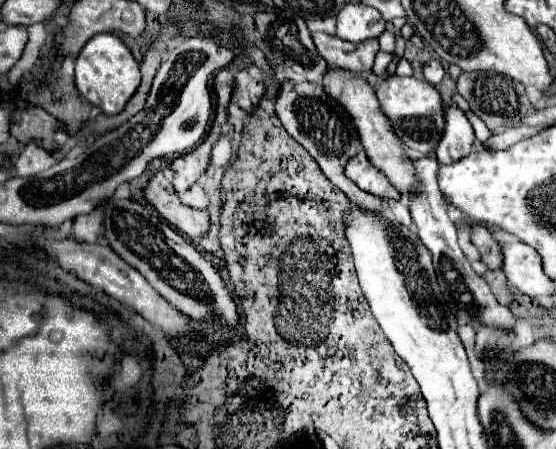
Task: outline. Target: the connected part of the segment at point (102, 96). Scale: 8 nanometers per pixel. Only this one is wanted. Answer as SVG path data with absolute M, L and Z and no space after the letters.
M101 33L101 35L95 35L77 55L75 83L77 83L79 93L91 105L99 107L107 115L117 115L123 111L129 97L137 91L141 83L141 71L133 53L117 35Z

